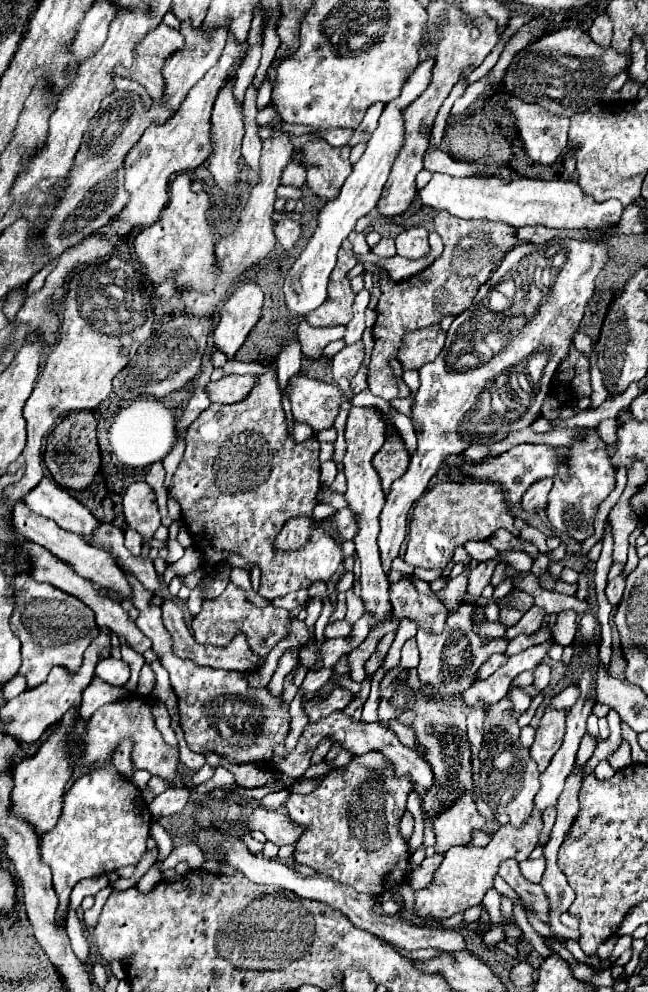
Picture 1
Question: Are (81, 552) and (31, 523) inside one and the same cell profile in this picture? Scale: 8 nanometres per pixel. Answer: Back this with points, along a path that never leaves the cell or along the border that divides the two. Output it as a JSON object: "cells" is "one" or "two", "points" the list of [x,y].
{"cells":"one","points":[[57,542]]}

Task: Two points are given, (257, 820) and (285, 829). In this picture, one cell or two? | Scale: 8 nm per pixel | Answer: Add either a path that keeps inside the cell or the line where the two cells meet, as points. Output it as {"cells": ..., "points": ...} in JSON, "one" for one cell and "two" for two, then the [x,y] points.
{"cells":"one","points":[[271,822]]}

